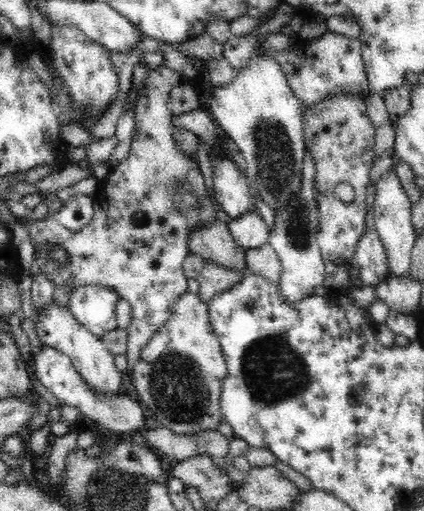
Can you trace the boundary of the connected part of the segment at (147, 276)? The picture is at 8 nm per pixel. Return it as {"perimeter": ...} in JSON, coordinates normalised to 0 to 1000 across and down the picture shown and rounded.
{"perimeter":[[[373,129],[370,133],[356,135],[351,145],[347,145],[342,153],[342,176],[333,176],[325,180],[321,190],[321,202],[314,209],[316,213],[316,235],[323,235],[323,243],[318,243],[316,256],[325,256],[325,262],[314,266],[318,274],[314,274],[314,286],[307,286],[307,295],[300,301],[300,309],[290,309],[276,325],[264,325],[259,333],[259,341],[233,360],[238,362],[238,372],[231,372],[224,384],[219,384],[224,391],[224,399],[219,399],[222,407],[222,423],[215,429],[215,434],[208,442],[200,442],[186,454],[172,454],[153,442],[139,438],[134,429],[125,429],[113,423],[101,427],[99,431],[64,431],[64,450],[68,452],[68,466],[73,468],[73,476],[120,476],[120,477],[142,477],[149,485],[158,485],[158,493],[165,499],[165,517],[158,521],[149,521],[149,524],[137,524],[130,519],[99,517],[90,528],[106,536],[106,540],[116,540],[120,548],[125,548],[125,556],[163,556],[167,560],[167,568],[172,564],[182,564],[184,560],[200,558],[224,558],[224,560],[248,560],[257,562],[271,571],[276,571],[283,583],[300,587],[311,601],[311,626],[304,638],[297,642],[302,663],[300,663],[300,685],[297,685],[297,701],[300,701],[300,720],[304,732],[311,730],[318,712],[330,699],[330,689],[337,685],[337,679],[351,669],[354,661],[361,658],[361,652],[382,636],[399,626],[403,620],[403,603],[410,599],[413,591],[420,589],[422,583],[432,579],[432,575],[441,573],[441,542],[432,534],[432,509],[436,503],[450,495],[448,489],[448,464],[469,448],[479,448],[483,438],[493,438],[502,429],[509,427],[509,413],[505,409],[505,401],[498,395],[495,382],[483,364],[483,354],[479,348],[479,341],[474,339],[474,329],[465,329],[465,321],[460,315],[446,313],[432,297],[422,297],[417,294],[417,286],[413,286],[413,270],[408,270],[408,258],[403,258],[403,233],[408,231],[408,217],[399,209],[401,196],[401,180],[408,176],[413,164],[425,164],[436,155],[420,143],[420,139],[403,137],[396,129]]]}

